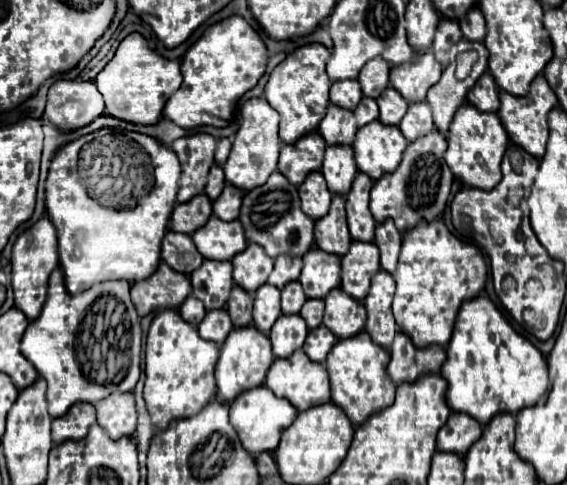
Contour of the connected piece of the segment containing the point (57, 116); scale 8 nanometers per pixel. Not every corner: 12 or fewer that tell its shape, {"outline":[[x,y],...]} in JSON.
{"outline":[[59,79],[45,117],[73,131],[103,115],[93,81]]}

